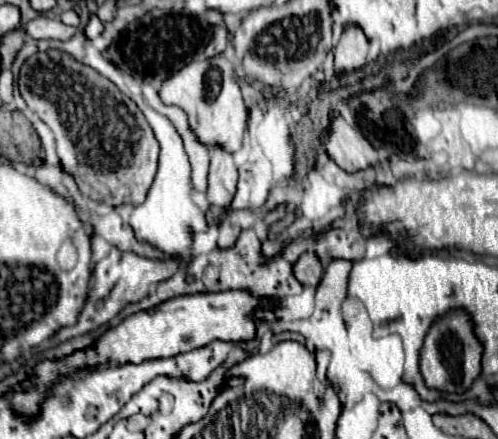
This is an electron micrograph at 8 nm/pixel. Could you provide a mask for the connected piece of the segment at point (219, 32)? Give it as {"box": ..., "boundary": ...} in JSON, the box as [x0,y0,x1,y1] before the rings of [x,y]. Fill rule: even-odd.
{"box":[206,24,230,56],"boundary":[[[212,24],[212,40],[206,44],[206,56],[212,56],[212,54],[216,54],[218,50],[224,50],[228,44],[230,44],[230,40],[228,40],[228,26],[216,26],[216,24]]]}

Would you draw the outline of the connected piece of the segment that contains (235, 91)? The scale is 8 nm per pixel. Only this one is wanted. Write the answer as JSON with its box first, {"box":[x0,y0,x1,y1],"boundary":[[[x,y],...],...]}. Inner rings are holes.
{"box":[160,52,248,152],"boundary":[[[224,52],[212,58],[192,60],[184,68],[168,76],[168,80],[164,80],[160,88],[160,98],[164,104],[176,104],[188,114],[190,126],[200,142],[208,146],[220,144],[228,152],[236,152],[242,146],[248,110],[242,100],[234,64],[224,56]]]}

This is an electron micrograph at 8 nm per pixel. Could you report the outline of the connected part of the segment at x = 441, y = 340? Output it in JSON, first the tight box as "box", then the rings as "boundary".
{"box":[420,312,482,392],"boundary":[[[448,312],[444,318],[438,318],[424,342],[422,356],[420,356],[420,370],[424,376],[426,386],[430,388],[440,388],[446,392],[464,392],[470,388],[472,380],[480,372],[480,356],[482,356],[482,346],[472,334],[472,322],[470,318],[460,312]]]}

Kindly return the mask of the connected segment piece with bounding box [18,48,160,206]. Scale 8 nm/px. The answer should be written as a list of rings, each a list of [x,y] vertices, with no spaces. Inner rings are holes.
[[[48,48],[46,52],[36,52],[22,64],[18,88],[28,108],[54,132],[58,158],[64,170],[74,176],[84,196],[90,196],[110,206],[144,202],[146,192],[158,168],[160,144],[156,136],[152,136],[152,128],[144,120],[144,114],[128,96],[124,96],[108,78],[102,78],[94,68],[80,64],[76,58],[56,48]]]

